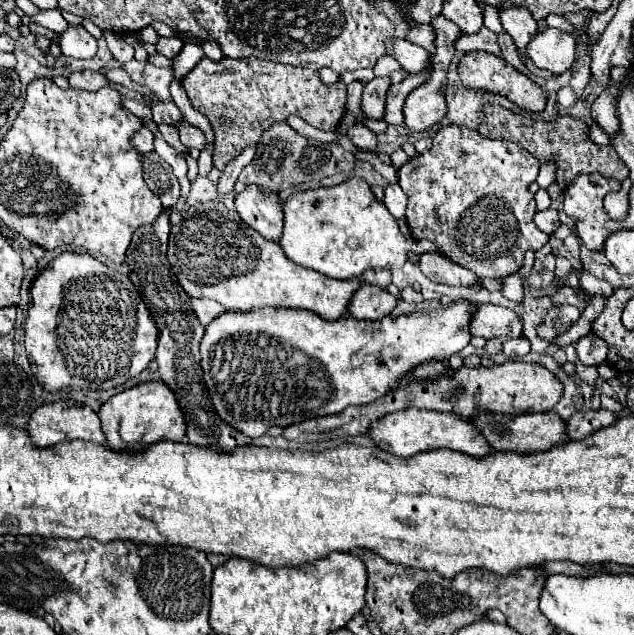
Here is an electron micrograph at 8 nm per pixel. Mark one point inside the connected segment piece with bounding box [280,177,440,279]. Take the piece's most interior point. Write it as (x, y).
(336, 230)

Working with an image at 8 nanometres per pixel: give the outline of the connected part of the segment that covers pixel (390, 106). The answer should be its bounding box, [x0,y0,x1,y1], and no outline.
[386,69,430,125]

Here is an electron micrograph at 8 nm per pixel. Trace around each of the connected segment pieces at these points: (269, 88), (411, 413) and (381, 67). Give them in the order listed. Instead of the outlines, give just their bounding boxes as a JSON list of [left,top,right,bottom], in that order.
[[182,57,346,171],[370,409,492,457],[374,55,404,77]]

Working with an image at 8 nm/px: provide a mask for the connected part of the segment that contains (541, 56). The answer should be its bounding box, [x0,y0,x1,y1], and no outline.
[526,27,576,75]

